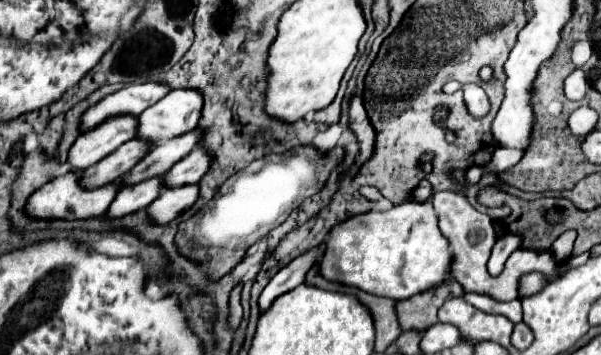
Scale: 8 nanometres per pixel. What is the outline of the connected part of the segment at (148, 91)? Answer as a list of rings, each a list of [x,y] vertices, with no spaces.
[[[145,82],[145,84],[127,86],[107,98],[103,98],[93,108],[89,108],[81,116],[81,132],[101,124],[107,116],[117,116],[117,114],[139,116],[151,104],[161,100],[169,90],[171,88],[167,88],[167,84],[159,84],[159,82]]]

